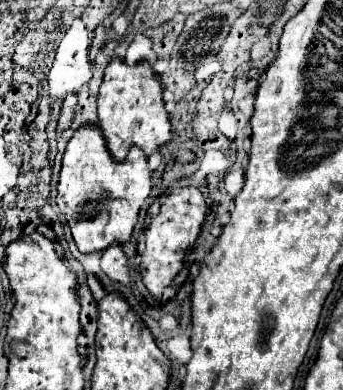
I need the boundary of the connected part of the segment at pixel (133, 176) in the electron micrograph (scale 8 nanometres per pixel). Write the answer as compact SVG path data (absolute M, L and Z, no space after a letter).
M83 125L75 131L73 139L69 141L65 155L63 155L63 167L59 173L59 185L57 185L57 207L65 215L73 239L77 243L77 249L83 255L105 251L111 245L123 245L131 239L133 227L139 217L139 209L145 203L145 199L151 193L151 171L147 167L147 157L141 153L141 149L131 149L123 163L117 163L107 153L107 145L103 141L103 135L99 133L99 127L95 125Z

